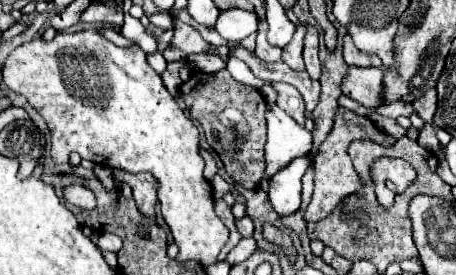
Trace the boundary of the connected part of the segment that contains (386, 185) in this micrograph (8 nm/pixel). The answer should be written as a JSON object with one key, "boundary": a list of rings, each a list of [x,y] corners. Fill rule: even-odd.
{"boundary":[[[380,158],[374,164],[374,184],[378,202],[384,208],[394,204],[394,198],[406,190],[406,184],[412,184],[416,178],[416,170],[412,164],[394,158]]]}

